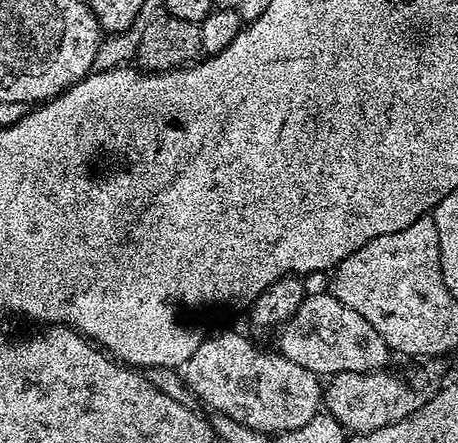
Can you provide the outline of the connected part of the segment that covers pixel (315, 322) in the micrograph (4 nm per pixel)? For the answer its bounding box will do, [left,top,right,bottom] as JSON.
[277,293,392,377]

